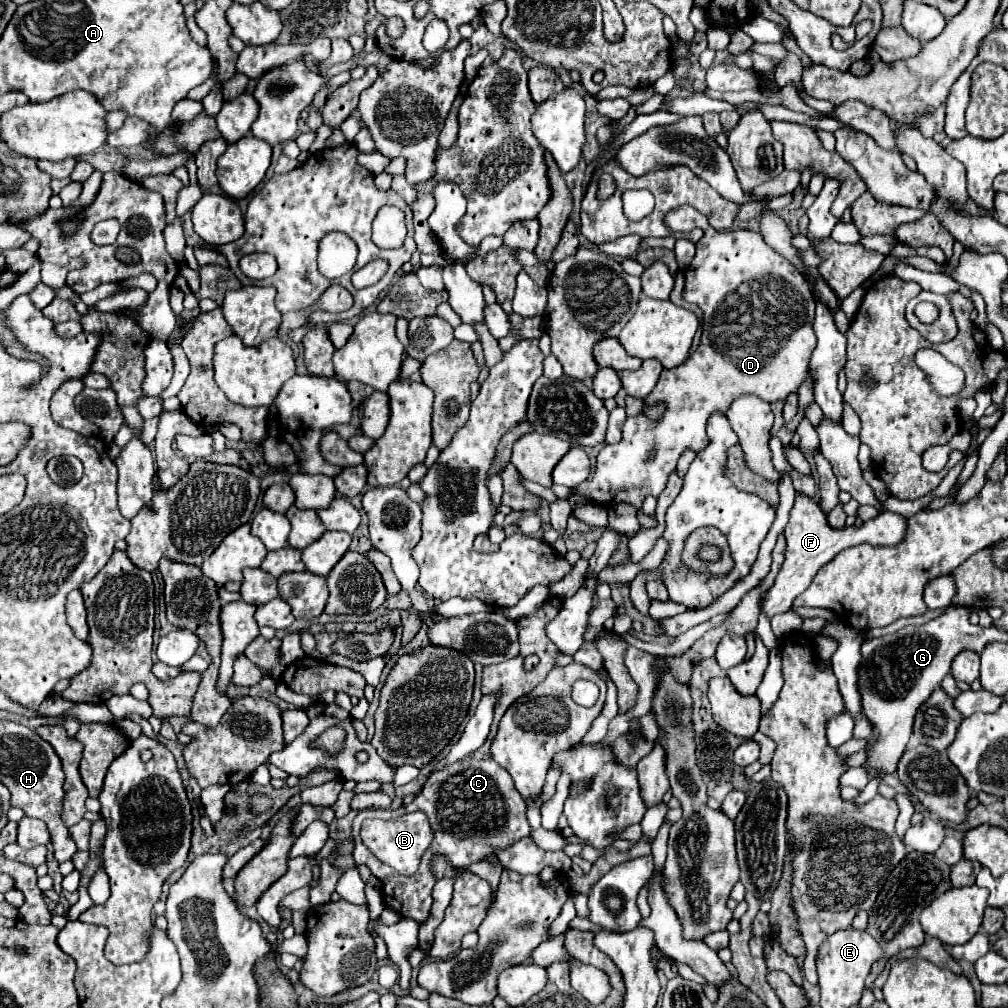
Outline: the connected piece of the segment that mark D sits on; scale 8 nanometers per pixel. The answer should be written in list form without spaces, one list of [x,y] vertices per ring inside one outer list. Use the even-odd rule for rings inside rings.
[[[709,228],[697,242],[697,254],[691,266],[685,270],[683,298],[703,310],[701,344],[681,366],[663,370],[663,376],[659,378],[651,396],[645,398],[645,404],[659,400],[667,404],[663,418],[655,424],[645,416],[627,418],[623,426],[623,440],[619,444],[607,444],[597,456],[593,478],[581,482],[575,488],[577,494],[587,496],[595,504],[615,506],[619,502],[629,502],[639,508],[645,496],[651,494],[657,498],[667,484],[667,476],[675,470],[681,452],[687,448],[699,452],[707,446],[709,440],[705,434],[705,422],[713,410],[725,412],[735,398],[745,394],[755,394],[767,402],[785,400],[787,394],[795,392],[807,376],[811,352],[815,350],[815,332],[811,328],[811,320],[815,318],[815,298],[799,270],[773,248],[769,248],[759,232],[719,232]],[[651,450],[655,450],[655,458],[653,462],[647,462]]]

